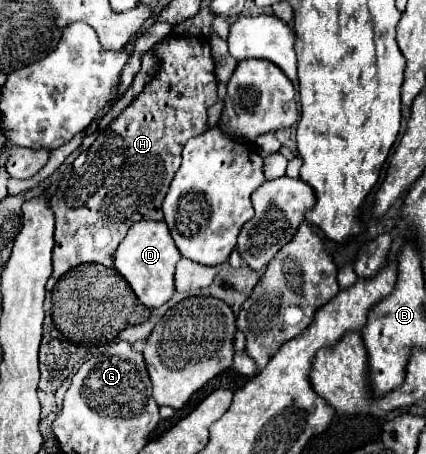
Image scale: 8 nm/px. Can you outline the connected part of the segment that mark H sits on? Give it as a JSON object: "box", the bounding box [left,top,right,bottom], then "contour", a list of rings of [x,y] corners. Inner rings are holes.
{"box":[47,37,217,289],"contour":[[[163,37],[155,49],[155,59],[159,61],[157,75],[143,87],[137,99],[125,107],[117,119],[109,123],[105,131],[97,135],[89,147],[87,161],[81,169],[67,173],[57,191],[51,197],[51,209],[55,213],[55,249],[53,249],[53,275],[47,289],[59,281],[71,267],[81,263],[99,263],[111,267],[109,255],[117,249],[121,239],[127,235],[129,227],[137,221],[163,221],[161,203],[167,195],[169,183],[181,165],[181,149],[191,137],[197,137],[207,129],[207,107],[217,101],[217,79],[215,61],[207,39],[201,37]]]}

